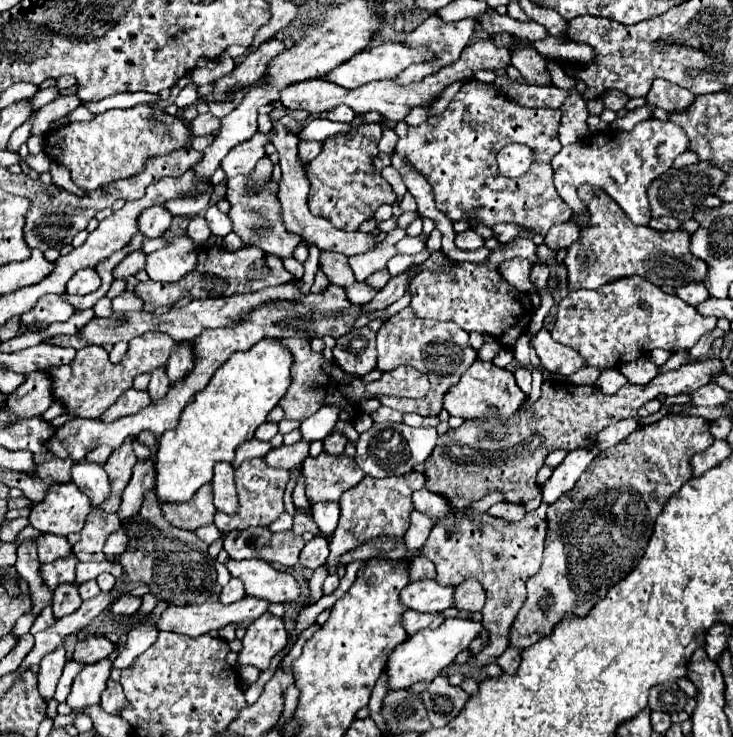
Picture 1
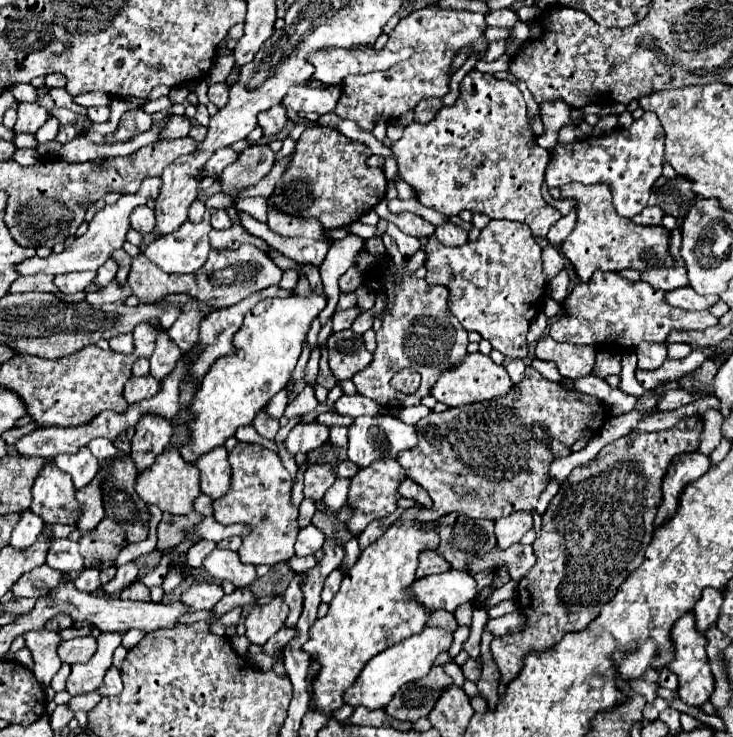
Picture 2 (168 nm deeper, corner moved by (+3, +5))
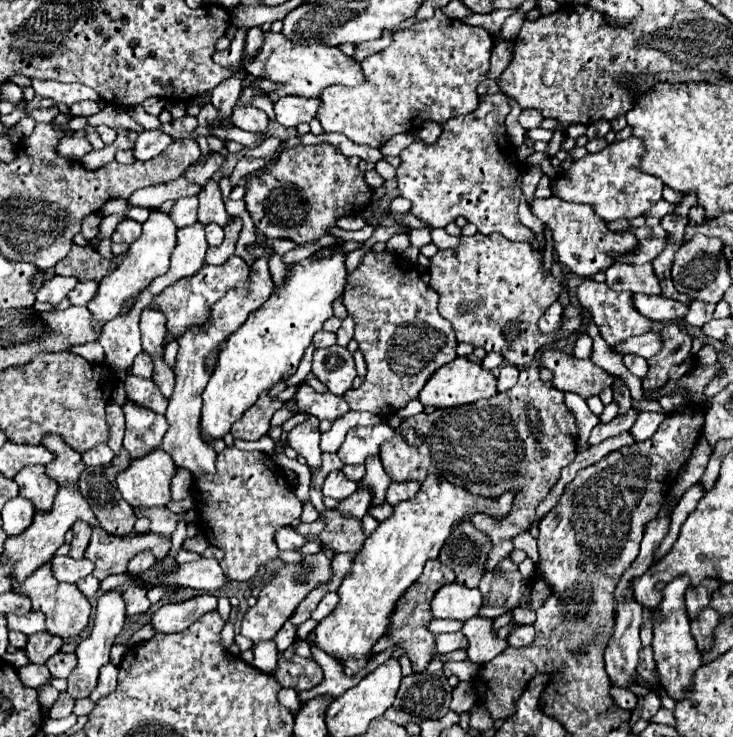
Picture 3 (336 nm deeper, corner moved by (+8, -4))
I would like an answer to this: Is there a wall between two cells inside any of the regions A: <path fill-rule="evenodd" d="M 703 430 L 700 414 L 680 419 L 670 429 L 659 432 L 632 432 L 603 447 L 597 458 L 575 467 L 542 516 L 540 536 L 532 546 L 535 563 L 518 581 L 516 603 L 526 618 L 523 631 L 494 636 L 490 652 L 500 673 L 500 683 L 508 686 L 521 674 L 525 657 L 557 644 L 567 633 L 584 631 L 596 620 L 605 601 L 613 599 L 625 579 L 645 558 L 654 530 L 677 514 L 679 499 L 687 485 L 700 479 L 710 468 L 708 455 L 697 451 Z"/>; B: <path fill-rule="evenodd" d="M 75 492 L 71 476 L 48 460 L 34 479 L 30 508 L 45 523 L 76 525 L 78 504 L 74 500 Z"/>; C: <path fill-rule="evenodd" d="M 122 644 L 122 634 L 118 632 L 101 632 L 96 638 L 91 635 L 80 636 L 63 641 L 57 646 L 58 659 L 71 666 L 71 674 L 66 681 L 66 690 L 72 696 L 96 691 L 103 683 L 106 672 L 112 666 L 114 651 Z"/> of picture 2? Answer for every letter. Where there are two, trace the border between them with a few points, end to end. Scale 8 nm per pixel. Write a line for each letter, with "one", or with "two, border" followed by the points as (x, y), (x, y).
A: two, border (696, 451), (679, 453), (668, 465), (661, 480), (660, 503), (653, 515), (654, 529)
B: one
C: two, border (96, 638), (96, 648), (91, 656), (85, 662), (70, 665)

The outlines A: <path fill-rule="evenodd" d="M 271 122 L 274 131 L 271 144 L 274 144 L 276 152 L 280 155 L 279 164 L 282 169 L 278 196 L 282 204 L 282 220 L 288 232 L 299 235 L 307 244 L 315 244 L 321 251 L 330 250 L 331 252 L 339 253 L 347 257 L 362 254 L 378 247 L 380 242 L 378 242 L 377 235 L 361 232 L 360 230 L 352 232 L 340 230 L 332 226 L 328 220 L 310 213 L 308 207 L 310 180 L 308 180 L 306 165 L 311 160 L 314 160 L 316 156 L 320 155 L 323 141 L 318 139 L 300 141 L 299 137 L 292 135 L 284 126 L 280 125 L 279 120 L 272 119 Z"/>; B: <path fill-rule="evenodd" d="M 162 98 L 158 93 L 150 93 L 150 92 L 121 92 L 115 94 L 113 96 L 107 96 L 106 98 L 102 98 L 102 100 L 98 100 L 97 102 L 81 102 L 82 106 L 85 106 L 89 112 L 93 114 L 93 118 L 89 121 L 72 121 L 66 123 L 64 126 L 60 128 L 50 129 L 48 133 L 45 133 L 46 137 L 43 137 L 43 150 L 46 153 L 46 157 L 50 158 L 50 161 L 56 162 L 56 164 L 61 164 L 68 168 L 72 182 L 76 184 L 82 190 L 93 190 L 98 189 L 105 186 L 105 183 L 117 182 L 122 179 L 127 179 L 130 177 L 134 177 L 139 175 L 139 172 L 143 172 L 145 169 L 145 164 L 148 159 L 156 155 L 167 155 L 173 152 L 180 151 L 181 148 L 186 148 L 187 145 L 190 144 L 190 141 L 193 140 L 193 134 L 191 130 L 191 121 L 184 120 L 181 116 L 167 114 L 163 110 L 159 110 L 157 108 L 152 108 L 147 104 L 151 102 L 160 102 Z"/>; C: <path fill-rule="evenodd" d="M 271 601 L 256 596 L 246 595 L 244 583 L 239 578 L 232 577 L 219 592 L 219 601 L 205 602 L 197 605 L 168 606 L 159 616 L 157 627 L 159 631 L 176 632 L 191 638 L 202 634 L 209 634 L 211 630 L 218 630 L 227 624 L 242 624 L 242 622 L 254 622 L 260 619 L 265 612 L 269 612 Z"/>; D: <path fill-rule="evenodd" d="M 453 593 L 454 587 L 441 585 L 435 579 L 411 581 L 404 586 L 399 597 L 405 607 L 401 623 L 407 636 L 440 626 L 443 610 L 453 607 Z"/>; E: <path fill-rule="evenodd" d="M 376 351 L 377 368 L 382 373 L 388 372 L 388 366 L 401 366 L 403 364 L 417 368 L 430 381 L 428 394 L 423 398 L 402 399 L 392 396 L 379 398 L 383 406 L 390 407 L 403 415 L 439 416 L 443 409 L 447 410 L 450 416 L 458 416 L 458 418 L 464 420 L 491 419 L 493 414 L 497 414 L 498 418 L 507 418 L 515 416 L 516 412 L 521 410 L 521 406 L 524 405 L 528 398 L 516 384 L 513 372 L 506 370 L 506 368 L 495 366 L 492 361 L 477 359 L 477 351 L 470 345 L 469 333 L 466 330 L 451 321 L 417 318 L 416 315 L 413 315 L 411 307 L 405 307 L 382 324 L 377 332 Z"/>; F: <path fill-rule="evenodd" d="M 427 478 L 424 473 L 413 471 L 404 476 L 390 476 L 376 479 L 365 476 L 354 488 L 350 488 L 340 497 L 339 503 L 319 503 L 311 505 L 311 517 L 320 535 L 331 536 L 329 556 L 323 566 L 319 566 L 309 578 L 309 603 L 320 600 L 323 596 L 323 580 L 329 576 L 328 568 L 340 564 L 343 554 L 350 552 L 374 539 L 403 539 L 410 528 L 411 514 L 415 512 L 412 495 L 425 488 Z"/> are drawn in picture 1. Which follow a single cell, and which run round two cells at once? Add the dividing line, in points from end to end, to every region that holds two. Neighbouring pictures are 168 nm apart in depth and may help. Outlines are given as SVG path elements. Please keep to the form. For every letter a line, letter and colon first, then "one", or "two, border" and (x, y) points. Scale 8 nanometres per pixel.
A: two, border (301, 141), (297, 145), (298, 154), (305, 165)
B: two, border (146, 105), (137, 104), (124, 108), (112, 108), (93, 115)
C: two, border (247, 595), (230, 603), (224, 604), (219, 601)
D: two, border (405, 609), (414, 609), (422, 613), (440, 613)
E: two, border (477, 359), (461, 374), (459, 380), (443, 396), (443, 408)
F: two, border (339, 503), (338, 521), (331, 535)

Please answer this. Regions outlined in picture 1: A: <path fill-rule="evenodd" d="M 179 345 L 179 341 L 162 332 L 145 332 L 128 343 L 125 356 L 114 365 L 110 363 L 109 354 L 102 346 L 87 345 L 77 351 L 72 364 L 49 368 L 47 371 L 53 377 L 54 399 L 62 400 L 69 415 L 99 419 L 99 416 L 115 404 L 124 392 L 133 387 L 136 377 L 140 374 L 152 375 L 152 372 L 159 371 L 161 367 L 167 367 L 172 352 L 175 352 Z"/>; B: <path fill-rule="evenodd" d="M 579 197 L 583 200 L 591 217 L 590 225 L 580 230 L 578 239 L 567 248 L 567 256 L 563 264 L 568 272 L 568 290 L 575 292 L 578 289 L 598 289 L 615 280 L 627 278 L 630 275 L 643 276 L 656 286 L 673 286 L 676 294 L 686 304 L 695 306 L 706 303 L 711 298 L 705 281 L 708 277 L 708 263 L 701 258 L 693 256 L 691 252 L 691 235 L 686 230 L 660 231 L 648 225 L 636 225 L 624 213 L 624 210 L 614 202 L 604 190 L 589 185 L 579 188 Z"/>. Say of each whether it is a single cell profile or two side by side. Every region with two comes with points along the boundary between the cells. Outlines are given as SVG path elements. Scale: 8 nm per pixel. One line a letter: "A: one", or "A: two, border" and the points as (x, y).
A: one
B: two, border (704, 283), (701, 281), (690, 282), (676, 288)

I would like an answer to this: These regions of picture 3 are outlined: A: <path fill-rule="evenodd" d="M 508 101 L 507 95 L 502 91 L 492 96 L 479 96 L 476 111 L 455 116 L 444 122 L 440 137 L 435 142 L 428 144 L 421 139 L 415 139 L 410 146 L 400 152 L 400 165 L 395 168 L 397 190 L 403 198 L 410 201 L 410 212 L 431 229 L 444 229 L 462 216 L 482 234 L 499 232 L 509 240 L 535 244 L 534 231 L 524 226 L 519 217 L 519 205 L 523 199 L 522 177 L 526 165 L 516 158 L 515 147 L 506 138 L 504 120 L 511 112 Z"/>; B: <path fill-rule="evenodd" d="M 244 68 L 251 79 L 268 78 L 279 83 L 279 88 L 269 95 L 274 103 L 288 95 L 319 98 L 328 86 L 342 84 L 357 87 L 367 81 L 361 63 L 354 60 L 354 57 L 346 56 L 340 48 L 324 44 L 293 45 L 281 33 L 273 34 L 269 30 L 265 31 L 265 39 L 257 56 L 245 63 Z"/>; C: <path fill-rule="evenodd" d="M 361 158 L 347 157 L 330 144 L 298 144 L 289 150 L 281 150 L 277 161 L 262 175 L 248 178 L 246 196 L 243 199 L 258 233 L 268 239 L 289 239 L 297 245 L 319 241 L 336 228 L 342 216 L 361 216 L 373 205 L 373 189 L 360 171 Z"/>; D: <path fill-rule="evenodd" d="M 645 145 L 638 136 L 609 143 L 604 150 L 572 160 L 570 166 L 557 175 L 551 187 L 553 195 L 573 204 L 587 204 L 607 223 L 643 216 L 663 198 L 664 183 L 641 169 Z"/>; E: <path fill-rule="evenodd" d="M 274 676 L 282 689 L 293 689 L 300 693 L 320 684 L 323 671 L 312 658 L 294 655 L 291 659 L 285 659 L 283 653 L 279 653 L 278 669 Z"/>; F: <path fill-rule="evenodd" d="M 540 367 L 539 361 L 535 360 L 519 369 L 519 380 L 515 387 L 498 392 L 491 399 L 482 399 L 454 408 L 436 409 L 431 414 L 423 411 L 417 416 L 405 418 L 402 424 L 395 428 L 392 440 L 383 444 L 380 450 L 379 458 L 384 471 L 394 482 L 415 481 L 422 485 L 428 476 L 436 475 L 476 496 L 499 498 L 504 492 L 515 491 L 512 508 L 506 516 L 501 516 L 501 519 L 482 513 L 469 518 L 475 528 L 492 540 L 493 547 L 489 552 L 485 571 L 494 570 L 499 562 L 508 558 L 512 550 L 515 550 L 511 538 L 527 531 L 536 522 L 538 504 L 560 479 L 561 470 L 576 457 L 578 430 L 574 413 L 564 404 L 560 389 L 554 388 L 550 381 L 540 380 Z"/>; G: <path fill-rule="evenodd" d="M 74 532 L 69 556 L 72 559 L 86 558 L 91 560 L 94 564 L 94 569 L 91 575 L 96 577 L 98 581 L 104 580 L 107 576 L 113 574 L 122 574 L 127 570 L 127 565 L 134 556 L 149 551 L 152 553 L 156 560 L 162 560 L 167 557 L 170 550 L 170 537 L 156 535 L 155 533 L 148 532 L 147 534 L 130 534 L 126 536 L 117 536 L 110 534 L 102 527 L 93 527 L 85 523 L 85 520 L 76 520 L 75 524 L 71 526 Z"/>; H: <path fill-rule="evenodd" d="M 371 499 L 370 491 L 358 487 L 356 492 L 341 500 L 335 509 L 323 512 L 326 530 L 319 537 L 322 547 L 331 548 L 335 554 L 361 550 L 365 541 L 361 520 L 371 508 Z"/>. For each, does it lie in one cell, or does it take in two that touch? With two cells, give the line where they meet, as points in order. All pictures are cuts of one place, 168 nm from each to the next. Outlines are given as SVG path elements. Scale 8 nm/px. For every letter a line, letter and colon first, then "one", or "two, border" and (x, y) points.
A: one
B: one
C: one
D: one
E: one
F: one
G: two, border (93, 527), (88, 542), (83, 557)
H: two, border (335, 509), (348, 515), (360, 520)

